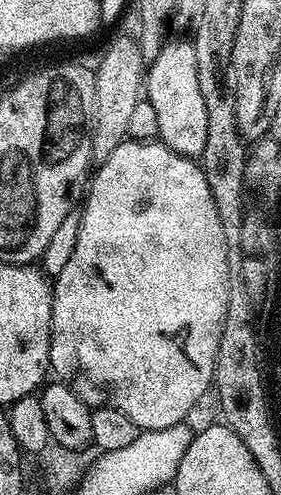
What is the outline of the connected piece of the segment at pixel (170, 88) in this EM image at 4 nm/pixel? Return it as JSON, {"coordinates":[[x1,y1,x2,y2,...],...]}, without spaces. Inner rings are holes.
{"coordinates":[[187,38,164,41,159,54,150,59,145,70,145,98,157,112,158,141,186,158,198,159,206,142,206,110,197,80,194,44]]}

